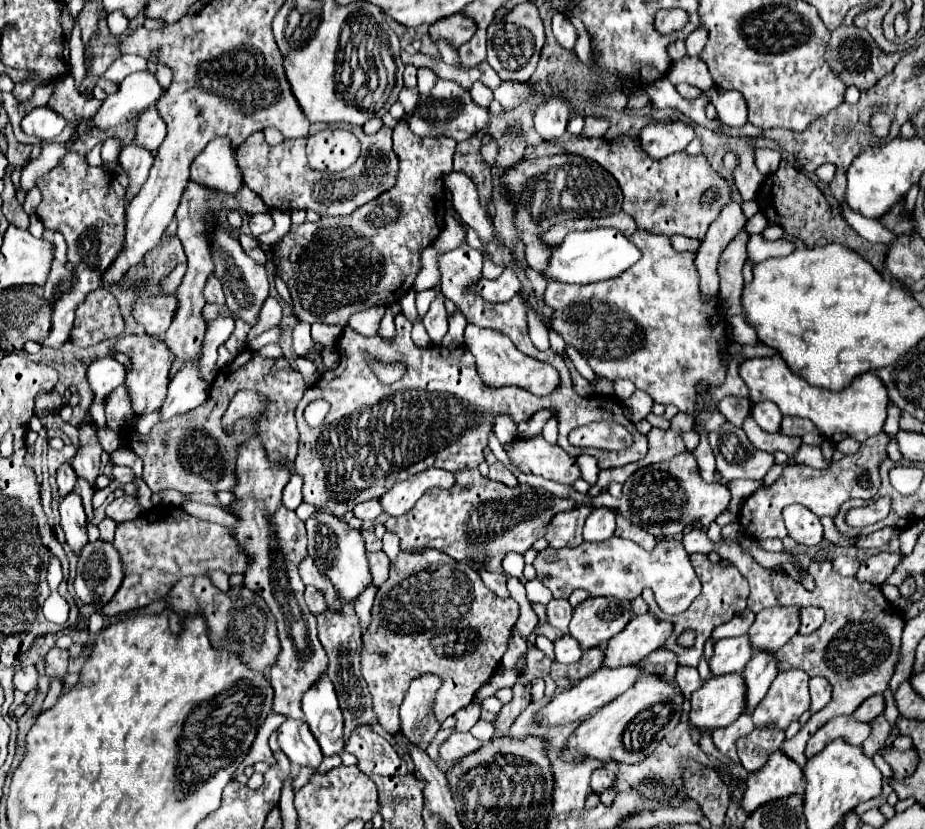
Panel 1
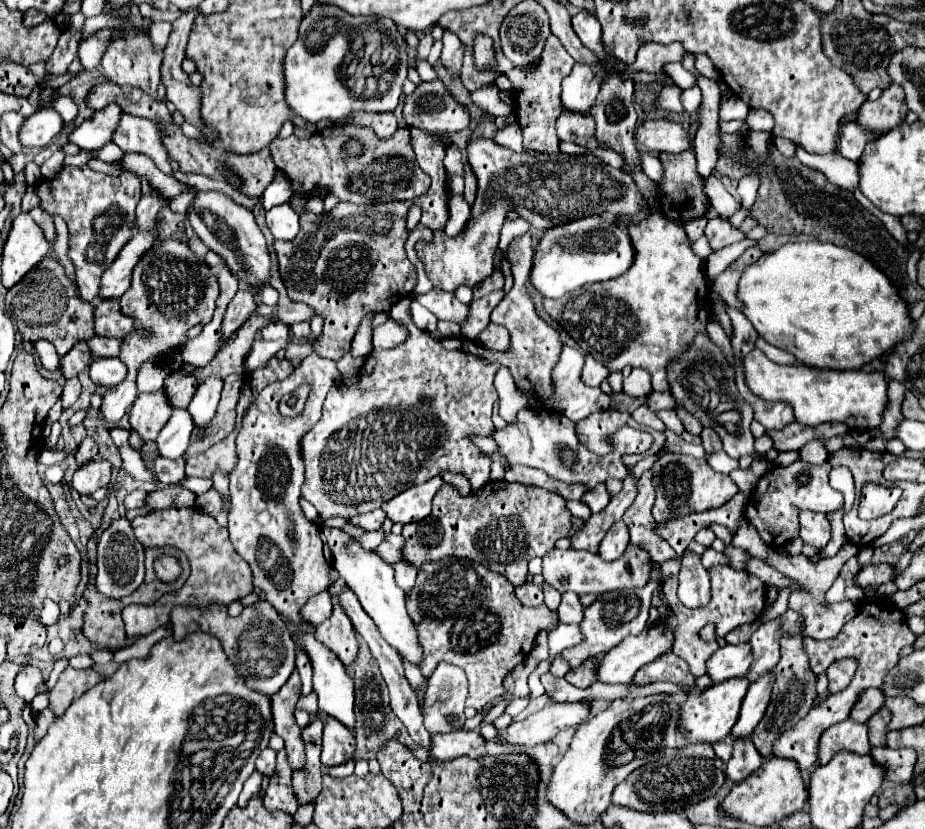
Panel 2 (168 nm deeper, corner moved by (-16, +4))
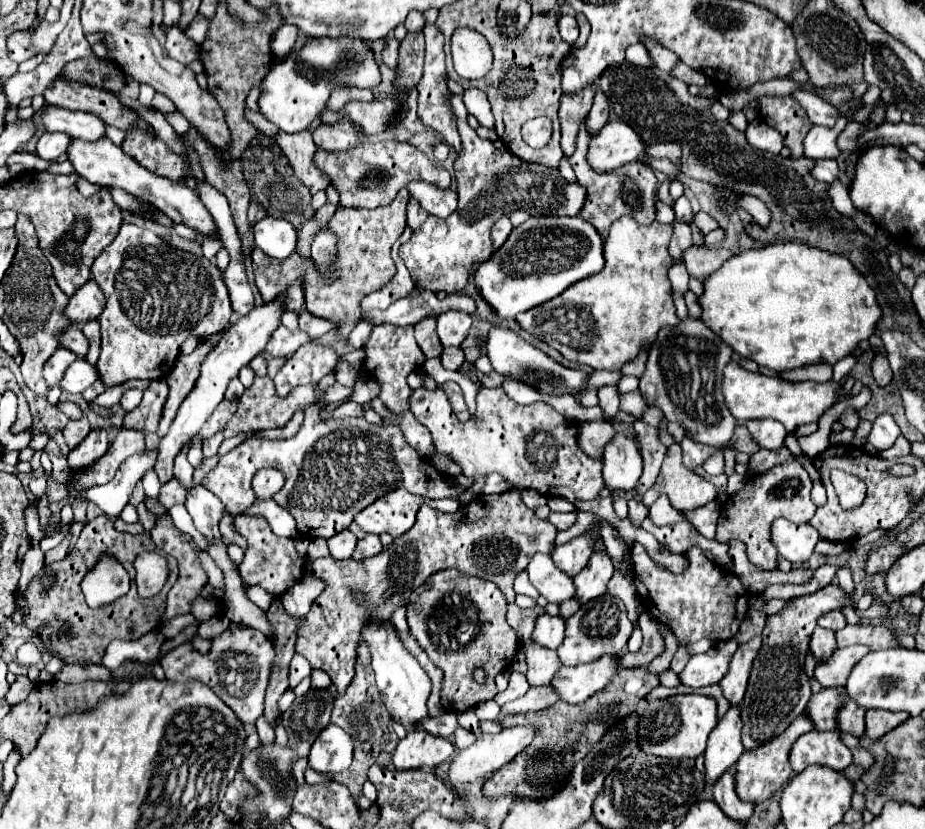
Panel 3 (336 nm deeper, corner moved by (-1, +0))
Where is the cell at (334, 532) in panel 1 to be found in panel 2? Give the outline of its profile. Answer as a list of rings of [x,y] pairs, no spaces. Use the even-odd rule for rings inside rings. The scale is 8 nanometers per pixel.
[[[324,527],[322,533],[324,533],[324,537],[328,541],[328,547],[332,551],[334,567],[338,569],[344,583],[356,593],[362,609],[376,623],[380,635],[386,639],[386,643],[392,645],[392,649],[396,649],[396,653],[402,659],[406,659],[408,663],[420,667],[420,661],[424,659],[424,651],[420,649],[416,625],[414,625],[412,617],[408,617],[408,613],[406,613],[406,593],[394,581],[394,567],[388,565],[378,555],[374,555],[372,551],[360,549],[360,545],[356,545],[350,539],[350,535],[342,533],[340,529]]]

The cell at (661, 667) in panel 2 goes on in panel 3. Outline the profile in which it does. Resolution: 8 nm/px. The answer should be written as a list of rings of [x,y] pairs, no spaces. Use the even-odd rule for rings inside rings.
[[[635,667],[635,669],[621,669],[617,673],[617,679],[609,683],[601,693],[595,693],[583,703],[571,705],[565,701],[553,703],[549,709],[541,709],[535,713],[519,713],[519,715],[507,715],[503,719],[503,727],[513,725],[533,725],[537,727],[537,737],[529,747],[525,747],[509,765],[501,767],[491,779],[487,779],[483,791],[485,795],[517,795],[517,797],[543,797],[549,795],[565,781],[565,773],[569,773],[569,765],[581,757],[585,757],[585,751],[589,751],[589,745],[593,741],[601,739],[601,733],[615,723],[617,719],[633,713],[637,709],[637,703],[659,685],[659,677],[649,673],[647,667]]]

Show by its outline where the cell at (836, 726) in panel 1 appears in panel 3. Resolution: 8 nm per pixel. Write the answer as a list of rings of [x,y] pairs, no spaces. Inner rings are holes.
[[[813,729],[795,741],[789,761],[795,773],[801,773],[809,765],[827,765],[831,769],[843,771],[851,765],[851,753],[837,731]]]

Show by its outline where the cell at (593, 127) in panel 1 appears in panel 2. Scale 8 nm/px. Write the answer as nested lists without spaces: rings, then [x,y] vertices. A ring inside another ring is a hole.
[[[678,85],[664,87],[662,93],[660,93],[660,101],[658,101],[660,109],[662,111],[668,111],[668,113],[682,113],[684,111],[684,105],[682,105],[680,95],[682,95],[682,89]]]

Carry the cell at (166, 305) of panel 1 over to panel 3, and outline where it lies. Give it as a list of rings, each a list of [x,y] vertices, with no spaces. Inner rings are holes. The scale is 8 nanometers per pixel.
[[[123,223],[117,237],[95,259],[91,273],[107,299],[99,315],[101,355],[97,361],[105,387],[141,377],[163,379],[171,373],[179,347],[189,335],[207,339],[229,327],[233,309],[215,263],[167,245],[149,229]]]

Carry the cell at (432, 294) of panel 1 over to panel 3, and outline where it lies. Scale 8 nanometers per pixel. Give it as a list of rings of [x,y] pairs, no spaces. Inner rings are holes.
[[[367,319],[359,321],[359,323],[357,323],[357,327],[349,333],[347,345],[351,345],[353,349],[361,349],[361,347],[367,343],[367,339],[369,339],[369,335],[371,335],[373,327],[375,327],[375,325],[373,325],[371,321],[367,321]]]

